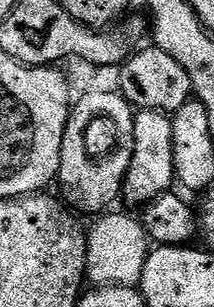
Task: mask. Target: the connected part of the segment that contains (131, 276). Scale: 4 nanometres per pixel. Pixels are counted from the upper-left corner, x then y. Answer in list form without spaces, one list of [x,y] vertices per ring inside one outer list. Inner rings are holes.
[[[105,212],[97,223],[87,230],[87,260],[85,261],[86,279],[94,287],[131,286],[136,287],[141,280],[145,262],[151,253],[151,239],[144,225],[133,218],[124,218],[121,214]]]

